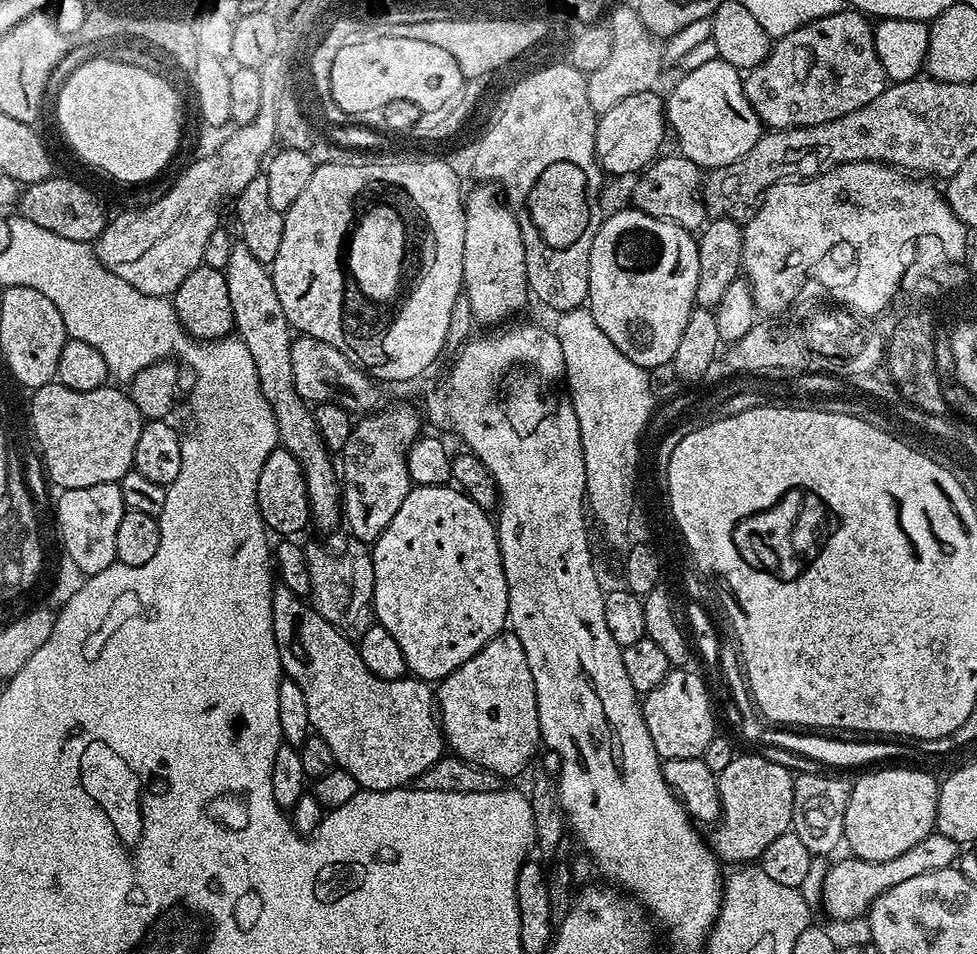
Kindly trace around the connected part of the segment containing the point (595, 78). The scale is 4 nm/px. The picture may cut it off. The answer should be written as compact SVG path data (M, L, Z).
M617 6L611 9L610 17L612 21L607 21L606 27L612 33L612 49L610 50L610 58L606 58L603 66L598 66L598 70L594 70L588 76L588 97L590 98L590 106L597 112L603 114L606 110L614 110L614 106L618 106L618 102L622 102L622 98L630 98L630 94L642 94L643 92L651 92L657 86L660 80L660 68L662 69L662 48L658 43L657 37L646 30L646 26L642 26L642 22L638 18L635 7Z

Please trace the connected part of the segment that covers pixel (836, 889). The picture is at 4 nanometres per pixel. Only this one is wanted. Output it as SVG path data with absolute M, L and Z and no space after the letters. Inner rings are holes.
M932 831L922 842L910 846L898 858L890 858L890 862L866 862L855 858L840 860L831 865L825 878L822 908L825 908L836 920L856 920L865 915L873 902L890 886L899 886L909 878L918 878L918 874L930 874L934 870L953 867L959 859L960 845L956 840Z

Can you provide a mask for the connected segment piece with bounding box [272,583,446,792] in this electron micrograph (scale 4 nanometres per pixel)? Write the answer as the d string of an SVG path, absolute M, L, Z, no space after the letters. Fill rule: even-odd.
M277 583L272 590L272 625L280 667L283 675L298 682L302 689L312 732L320 736L326 746L330 746L336 767L352 775L361 789L389 792L411 785L445 755L446 741L434 703L434 692L425 681L419 678L383 680L370 674L370 670L366 670L366 662L362 662L359 647L334 630L334 626L330 626L322 614L312 609L311 603L296 596L282 583Z

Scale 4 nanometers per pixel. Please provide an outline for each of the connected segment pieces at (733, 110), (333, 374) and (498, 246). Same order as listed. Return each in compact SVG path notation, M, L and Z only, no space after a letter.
M719 58L704 60L692 68L666 96L666 124L676 135L679 155L690 158L701 170L738 162L762 135L762 125L750 98L746 98L741 69Z
M297 335L292 341L290 366L294 366L294 386L309 405L338 403L352 414L371 414L381 407L381 385L350 363L342 350L334 350L330 342L322 342L313 336Z
M480 182L475 186L477 188L467 193L464 202L466 242L462 258L462 296L465 301L468 299L468 308L478 323L494 326L509 321L512 318L510 316L530 300L526 250L516 216L502 199L501 193L488 182Z

